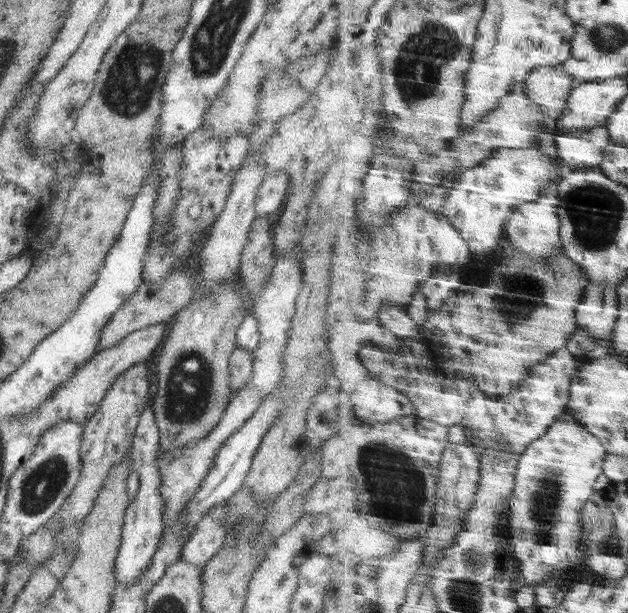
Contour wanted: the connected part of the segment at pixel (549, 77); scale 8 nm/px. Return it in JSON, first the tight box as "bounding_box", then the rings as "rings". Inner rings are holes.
{"bounding_box":[526,66,577,121],"rings":[[[542,66],[526,78],[528,97],[545,108],[550,121],[561,119],[568,110],[569,98],[577,88],[574,75],[563,67]]]}

